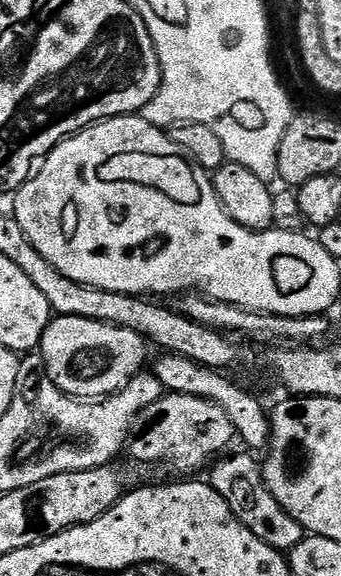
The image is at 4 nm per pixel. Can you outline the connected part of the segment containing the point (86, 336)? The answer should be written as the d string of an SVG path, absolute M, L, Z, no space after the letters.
M54 315L41 339L39 355L45 365L45 372L53 379L60 392L64 392L66 396L84 398L86 401L96 401L127 386L134 376L146 367L144 364L149 351L151 348L145 337L137 334L135 330L111 326L107 322L95 322L91 318Z

